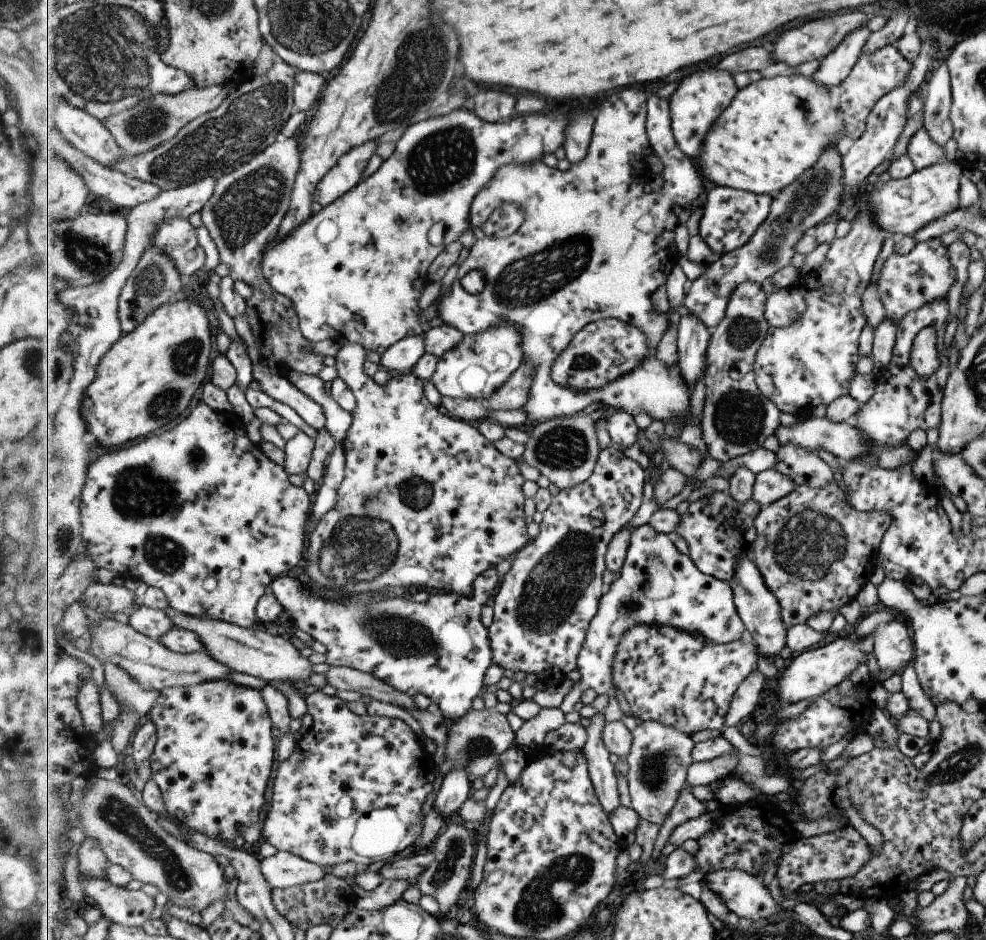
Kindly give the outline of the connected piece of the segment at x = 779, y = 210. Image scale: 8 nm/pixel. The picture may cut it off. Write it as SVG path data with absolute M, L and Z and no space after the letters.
M825 146L819 160L811 169L805 170L803 177L773 196L769 218L759 226L759 230L747 244L733 252L727 252L717 262L703 262L705 272L701 274L701 278L692 281L690 291L683 299L682 310L697 314L697 318L701 318L709 328L716 328L725 318L733 292L741 284L745 282L761 284L782 268L791 266L791 260L797 253L795 244L801 242L805 230L821 222L837 208L843 173L844 170L839 168L839 154L835 152L835 148Z

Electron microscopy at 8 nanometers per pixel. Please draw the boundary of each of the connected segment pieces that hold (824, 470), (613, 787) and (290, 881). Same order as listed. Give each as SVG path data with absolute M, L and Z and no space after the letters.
M795 444L780 445L777 454L777 466L781 474L793 478L797 485L816 488L827 486L833 481L829 466L814 452L807 452Z
M603 711L590 718L591 724L586 729L588 741L584 752L589 764L592 781L596 785L597 796L610 815L621 808L620 784L618 782L618 764L611 762L611 753L603 740L607 719Z
M277 851L273 856L261 859L260 864L266 882L273 889L319 881L327 874L325 866L287 851Z

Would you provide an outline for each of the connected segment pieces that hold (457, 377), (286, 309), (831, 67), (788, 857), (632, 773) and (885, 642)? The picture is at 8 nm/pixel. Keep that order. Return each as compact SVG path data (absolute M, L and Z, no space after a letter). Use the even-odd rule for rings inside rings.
M503 324L503 326L493 326L493 329L485 330L484 333L465 334L465 338L459 342L459 346L455 346L455 348L449 350L445 356L441 356L437 370L431 381L441 396L485 400L485 398L491 398L497 390L501 390L501 388L505 386L505 382L509 382L509 378L511 378L523 364L524 339L523 336L521 336L521 330L517 330L517 326L507 326L507 324Z
M254 290L247 299L246 318L252 330L252 334L259 344L260 362L269 366L273 372L287 377L289 372L305 372L305 374L316 375L323 368L323 357L315 352L303 352L311 346L311 341L305 338L300 328L300 318L296 306L284 294L271 292L263 294L261 290ZM294 368L294 370L289 370Z
M864 24L861 28L847 34L828 55L822 58L817 70L810 77L821 83L821 86L825 86L825 90L839 86L857 62L868 33L869 30Z
M848 824L827 834L800 837L797 842L785 846L784 861L778 866L778 882L782 892L789 895L804 884L838 881L853 876L871 858L871 848L853 827Z
M643 721L632 734L633 748L626 756L625 769L630 784L631 806L643 819L663 826L688 785L689 766L694 763L695 740L677 728L653 721Z
M886 620L870 632L873 658L879 669L900 673L911 664L912 641L901 622Z

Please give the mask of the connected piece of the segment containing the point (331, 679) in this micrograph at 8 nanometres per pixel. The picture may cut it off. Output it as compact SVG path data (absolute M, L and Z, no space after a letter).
M331 667L326 672L327 683L337 692L353 690L369 698L388 702L406 709L409 713L418 709L411 694L405 694L391 684L359 669L351 667Z

